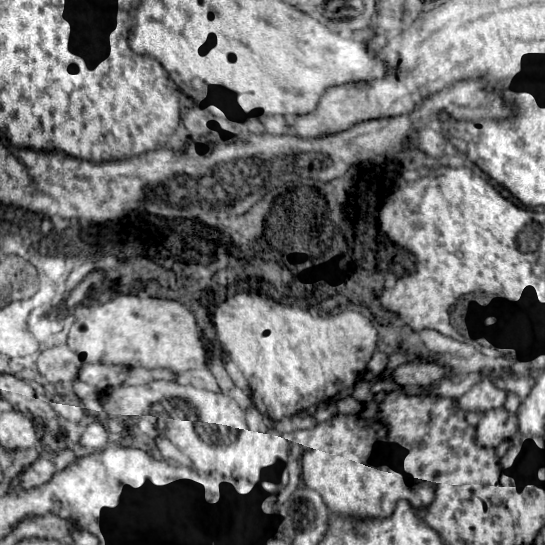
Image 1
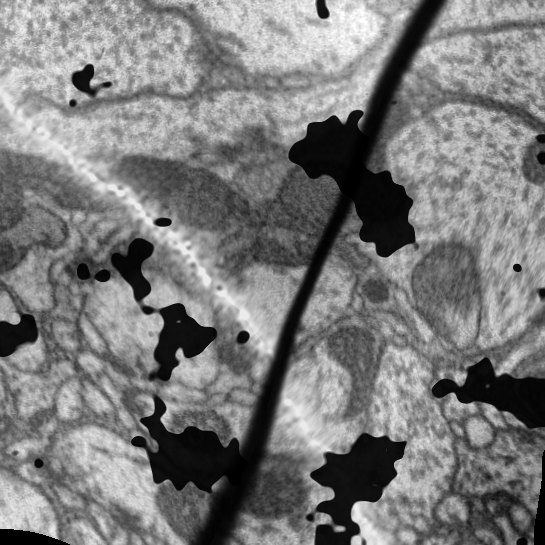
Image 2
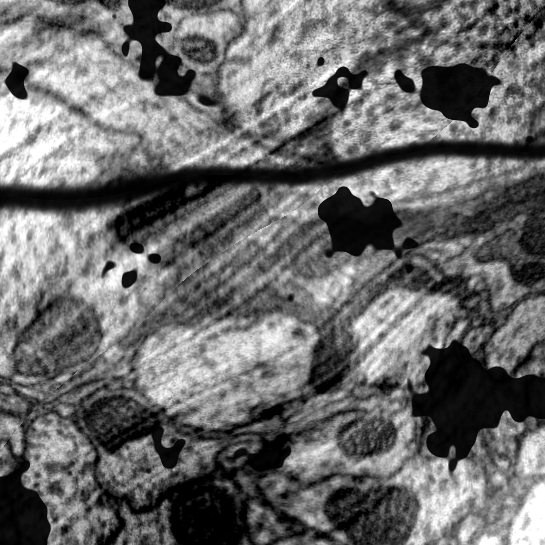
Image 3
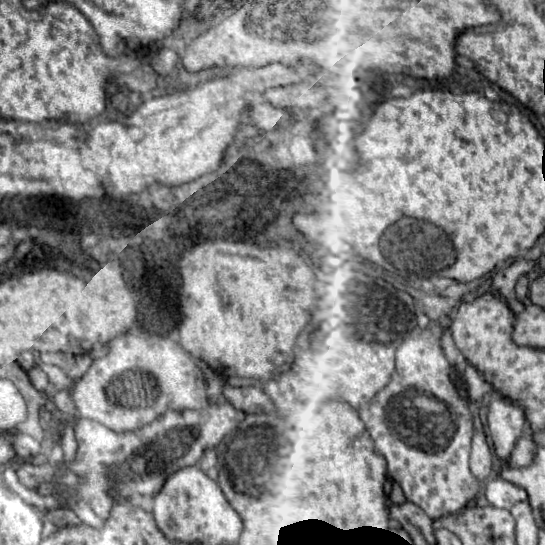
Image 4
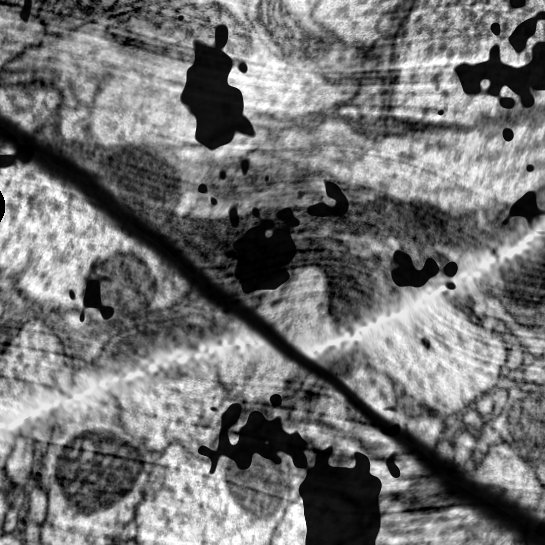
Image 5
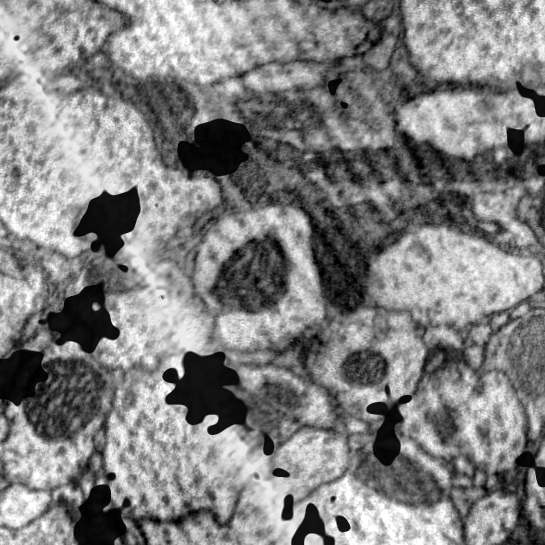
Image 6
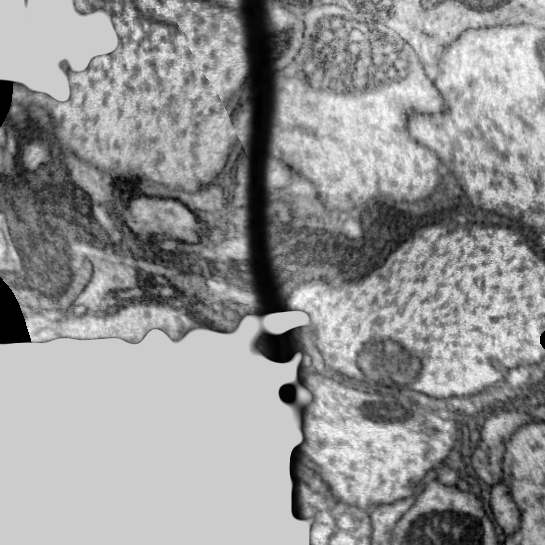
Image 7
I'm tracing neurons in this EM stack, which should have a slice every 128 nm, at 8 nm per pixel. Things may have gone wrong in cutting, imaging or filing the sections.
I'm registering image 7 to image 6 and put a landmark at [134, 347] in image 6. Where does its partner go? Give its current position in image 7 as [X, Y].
[354, 491]

